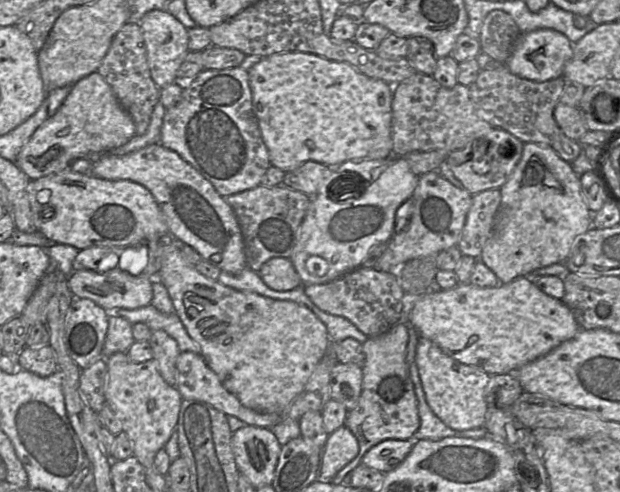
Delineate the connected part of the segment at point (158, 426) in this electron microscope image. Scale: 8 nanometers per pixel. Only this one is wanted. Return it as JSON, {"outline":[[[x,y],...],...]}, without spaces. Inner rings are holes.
{"outline":[[[119,352],[108,357],[106,364],[106,404],[121,422],[122,431],[132,443],[133,455],[145,469],[154,467],[156,454],[165,447],[177,428],[183,399],[176,387],[164,381],[153,360],[134,363],[128,358],[127,353]]]}

